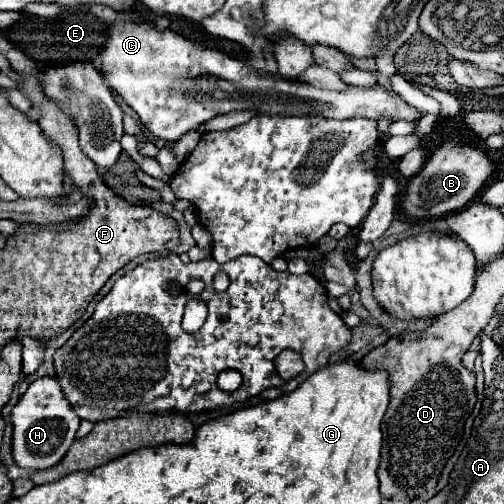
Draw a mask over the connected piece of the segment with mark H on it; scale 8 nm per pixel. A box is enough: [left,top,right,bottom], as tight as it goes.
[11,377,79,471]

